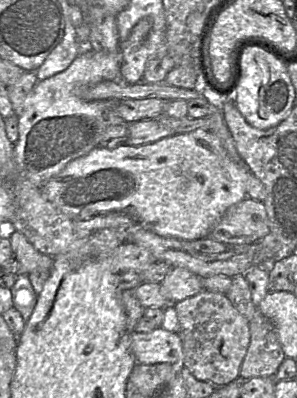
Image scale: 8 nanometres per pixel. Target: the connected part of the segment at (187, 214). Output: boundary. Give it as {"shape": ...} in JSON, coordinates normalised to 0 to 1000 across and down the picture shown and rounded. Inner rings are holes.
{"shape":[[[663,322],[643,332],[599,334],[582,342],[556,344],[532,354],[468,367],[414,364],[380,374],[367,374],[354,367],[323,369],[296,387],[232,407],[195,440],[155,455],[135,472],[135,480],[195,530],[236,550],[256,570],[269,570],[276,575],[327,583],[364,573],[485,573],[542,595],[663,603],[694,598],[761,530],[778,518],[832,495],[832,450],[845,437],[848,435],[828,420],[822,407],[805,410],[768,389],[741,349],[724,337],[707,332],[700,324]]]}

